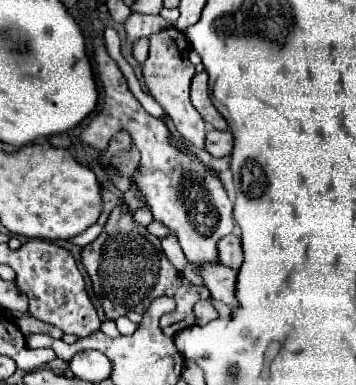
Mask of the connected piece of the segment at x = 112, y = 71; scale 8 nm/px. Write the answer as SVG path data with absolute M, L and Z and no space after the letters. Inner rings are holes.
M94 29L84 31L84 35L94 45L94 67L104 91L104 101L100 111L88 123L88 131L80 133L80 139L102 151L108 147L110 139L114 139L114 135L118 135L120 131L130 133L134 147L138 147L142 155L138 173L132 179L134 187L138 187L142 205L146 205L152 211L154 221L166 225L170 233L176 235L190 263L218 261L216 243L224 235L234 231L234 219L230 219L230 209L232 209L230 197L220 177L214 175L200 159L182 153L176 145L172 145L168 127L160 119L154 119L142 109L140 101L128 89L122 71L106 53L102 35L96 33Z

